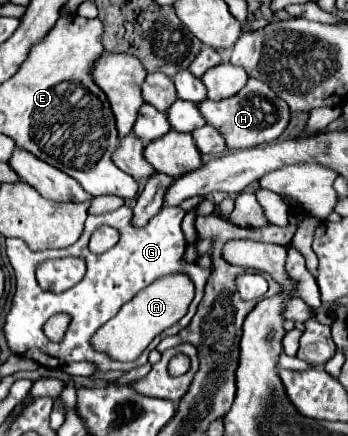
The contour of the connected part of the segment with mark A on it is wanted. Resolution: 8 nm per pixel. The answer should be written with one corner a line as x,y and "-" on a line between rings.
167,275
141,290
129,303
125,303
119,313
109,319
93,337
93,347
105,351
117,361
135,361
143,349
167,327
175,325
193,301
193,283
187,275

